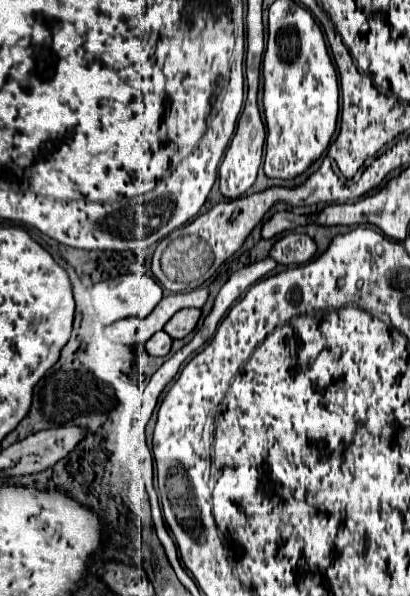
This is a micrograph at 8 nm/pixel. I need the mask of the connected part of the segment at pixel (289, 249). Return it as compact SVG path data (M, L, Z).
M286 234L280 238L274 248L270 250L270 256L278 264L306 264L316 254L318 246L308 234Z

